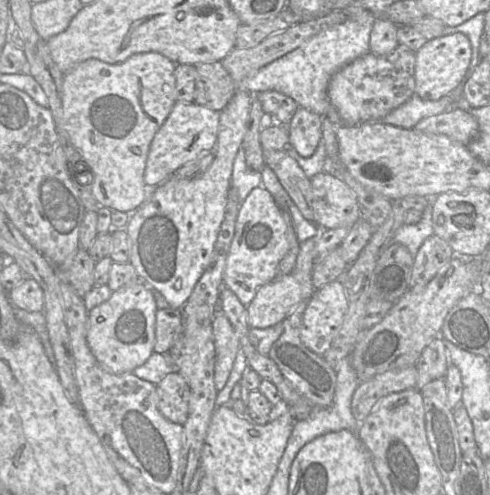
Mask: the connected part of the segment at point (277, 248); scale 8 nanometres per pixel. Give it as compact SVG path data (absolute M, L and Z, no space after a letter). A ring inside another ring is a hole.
M263 187L254 188L242 202L227 257L223 281L247 307L258 290L278 276L280 262L288 251L288 225L273 195Z

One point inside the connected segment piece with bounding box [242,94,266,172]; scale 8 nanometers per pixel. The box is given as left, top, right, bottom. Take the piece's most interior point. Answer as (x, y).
(255, 160)

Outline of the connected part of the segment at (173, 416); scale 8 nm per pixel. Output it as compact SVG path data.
M177 372L167 374L156 385L157 409L172 423L184 425L188 418L190 389L186 380Z

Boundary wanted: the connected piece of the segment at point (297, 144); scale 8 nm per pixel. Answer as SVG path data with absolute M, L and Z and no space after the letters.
M299 108L288 125L290 145L303 157L310 157L322 139L322 116Z

